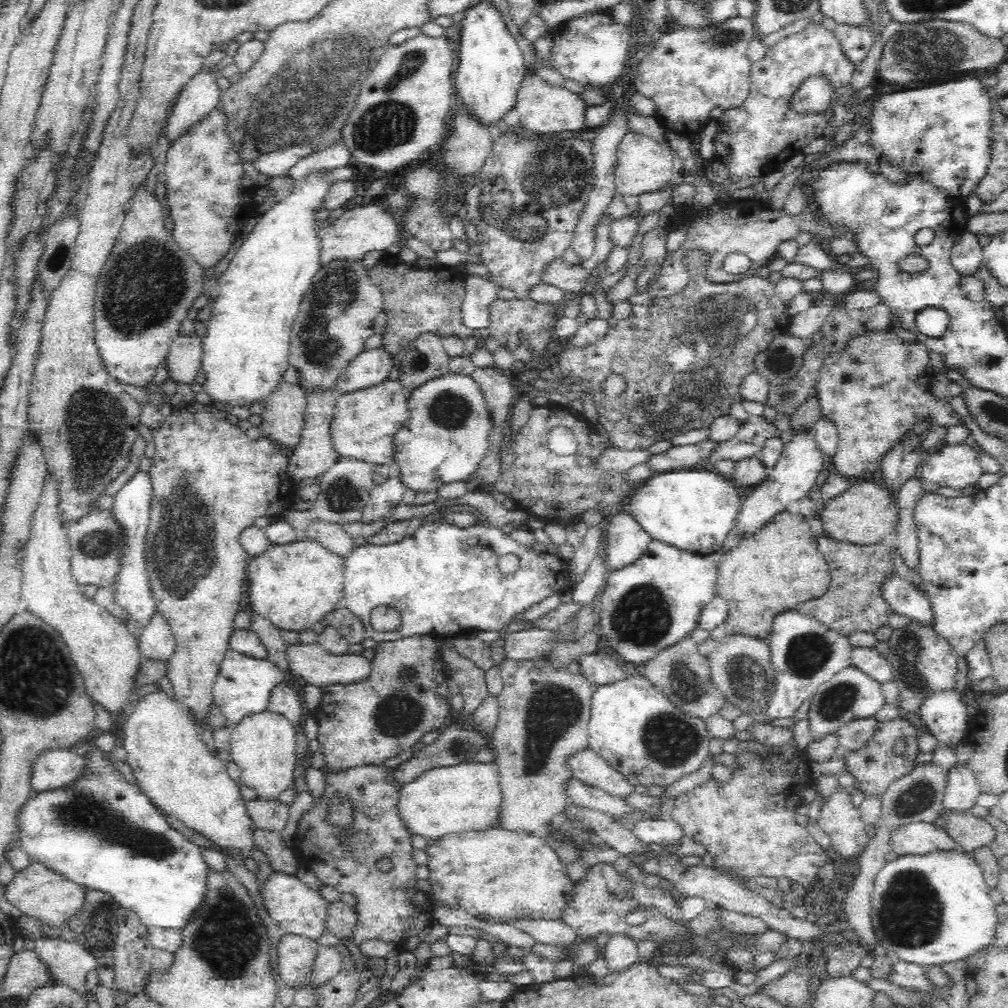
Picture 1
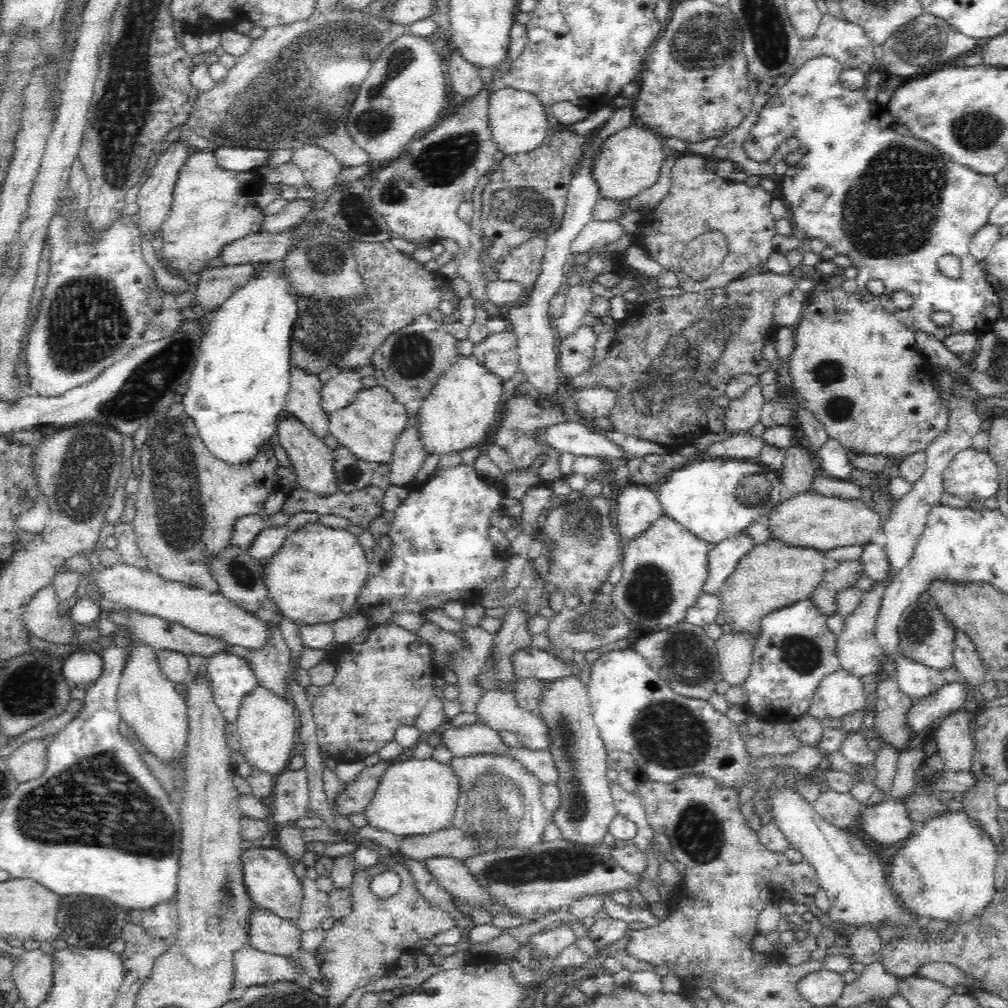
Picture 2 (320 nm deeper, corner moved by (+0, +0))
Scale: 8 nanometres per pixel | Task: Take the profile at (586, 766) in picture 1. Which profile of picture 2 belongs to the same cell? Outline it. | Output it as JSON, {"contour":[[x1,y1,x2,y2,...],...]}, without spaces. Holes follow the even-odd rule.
{"contour":[[490,690,479,700,474,714,480,722,494,730,513,732,519,744,530,751,552,749,550,727,541,716,520,708,513,692]]}

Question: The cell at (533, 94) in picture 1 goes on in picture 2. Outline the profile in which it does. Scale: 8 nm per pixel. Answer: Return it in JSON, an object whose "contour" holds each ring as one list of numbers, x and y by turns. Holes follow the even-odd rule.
{"contour":[[510,87,498,89,490,93,487,118,491,138,498,151,504,155,526,154,538,149,544,142,548,132,548,112,542,101,530,91,516,90]]}

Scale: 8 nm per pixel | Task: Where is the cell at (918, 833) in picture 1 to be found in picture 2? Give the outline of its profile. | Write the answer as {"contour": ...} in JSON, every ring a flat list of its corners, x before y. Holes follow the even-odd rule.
{"contour":[[894,798,863,807,860,819,867,836,884,848,901,848,918,827,910,819,906,806]]}

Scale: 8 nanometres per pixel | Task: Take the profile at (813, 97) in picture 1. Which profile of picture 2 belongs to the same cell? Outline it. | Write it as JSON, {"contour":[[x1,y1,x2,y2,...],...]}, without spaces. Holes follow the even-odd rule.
{"contour":[[818,57,793,72,786,84,762,107,746,139,746,155,753,161,770,160,784,139,795,137,799,140,802,159,794,167,794,176,784,177,782,182,781,195,793,215,790,220,795,223,797,234,823,239,839,257,858,269,855,282,862,302,881,306,911,332,929,334,940,342,952,333,986,334,1001,317,1002,299,996,287,986,279,976,259,972,258,968,245,972,235,987,224,988,214,1001,200,1001,187,994,177,978,175,950,161,930,144,910,135,900,136,887,114,886,105,866,101,865,87,858,90,842,87,840,74,844,69,835,58],[948,254,960,259,958,279,941,274,937,267,937,260],[870,280,884,283,885,291,880,296,868,292,866,284],[896,292,908,292,912,298,912,306,908,310,894,304,892,294],[934,312,950,312,950,325,940,327,934,323,930,317]]}

